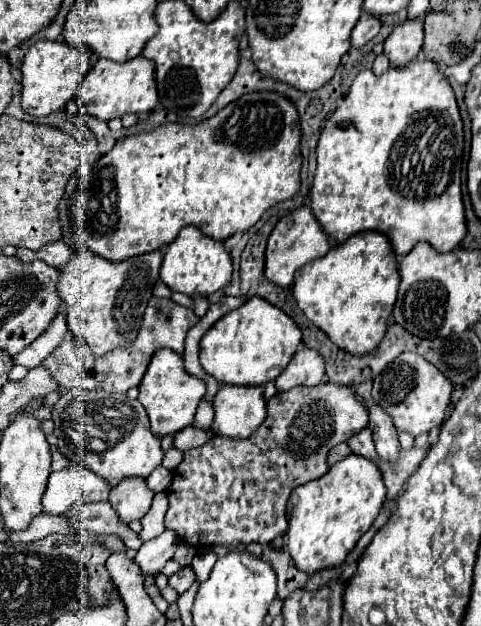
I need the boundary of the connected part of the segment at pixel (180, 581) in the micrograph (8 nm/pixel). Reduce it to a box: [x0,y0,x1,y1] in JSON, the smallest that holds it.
[170,565,196,595]

